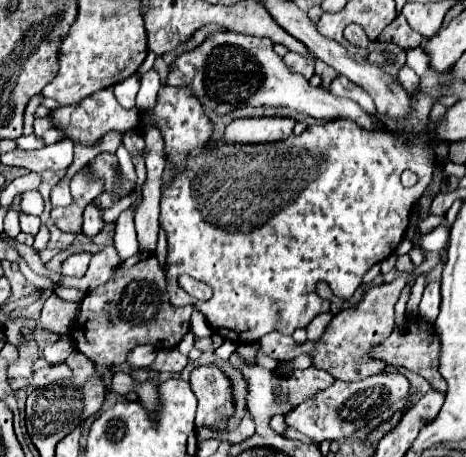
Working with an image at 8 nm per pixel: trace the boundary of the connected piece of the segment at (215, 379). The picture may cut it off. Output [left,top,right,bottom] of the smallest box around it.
[189,365,235,429]

